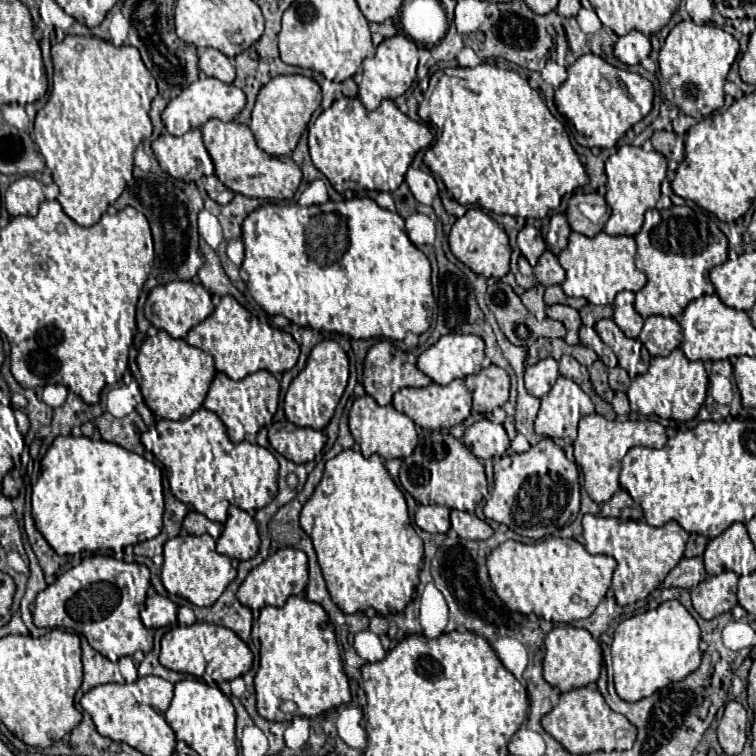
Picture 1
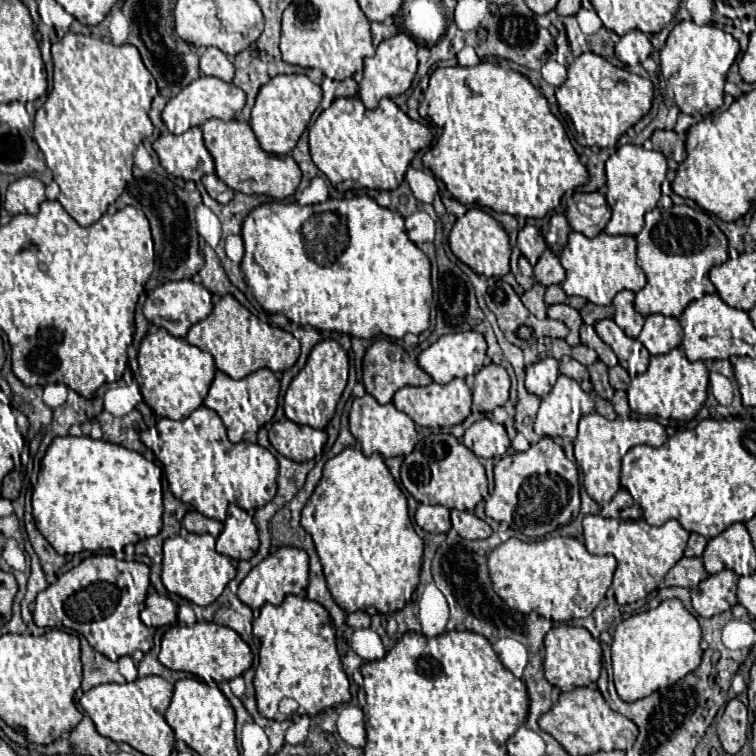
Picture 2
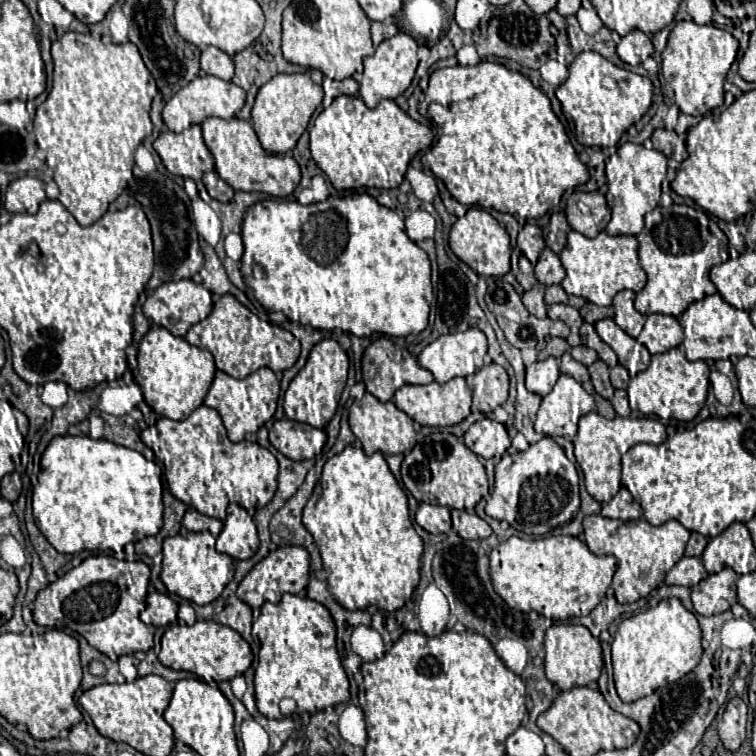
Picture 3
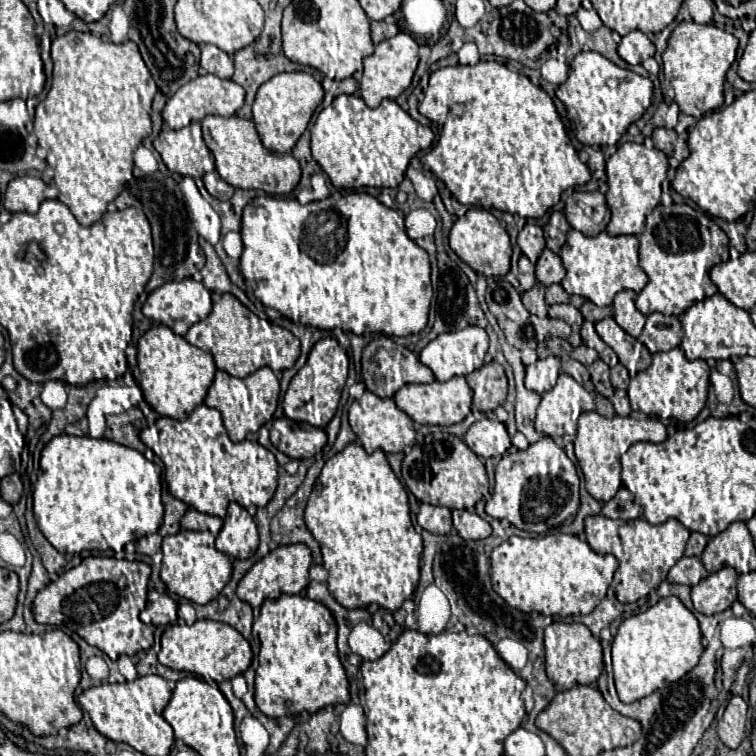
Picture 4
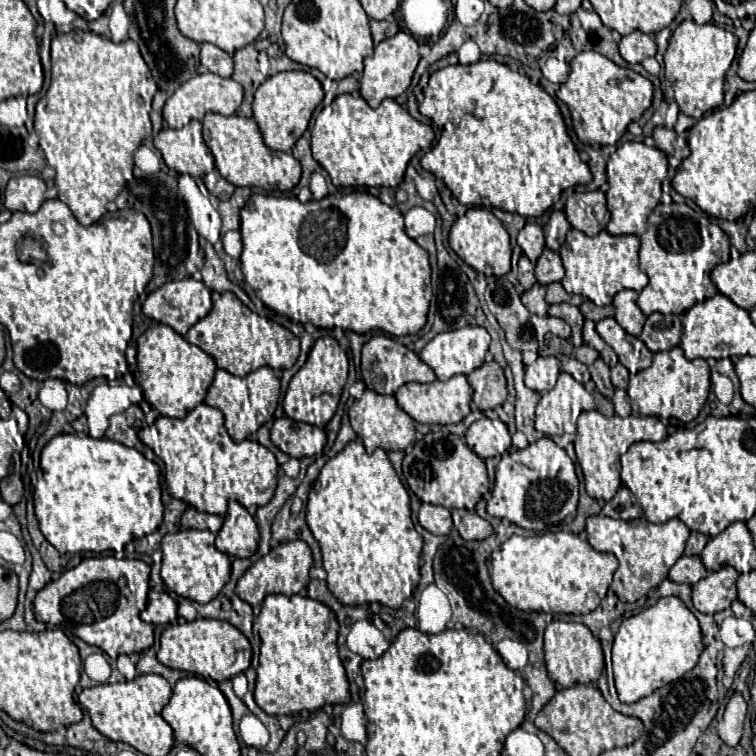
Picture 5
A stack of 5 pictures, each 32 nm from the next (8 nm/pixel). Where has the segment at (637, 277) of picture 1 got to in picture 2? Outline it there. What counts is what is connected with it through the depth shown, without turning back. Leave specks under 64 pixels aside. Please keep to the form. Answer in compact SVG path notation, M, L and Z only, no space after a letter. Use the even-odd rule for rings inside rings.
M570 232L568 244L560 254L560 262L566 270L562 288L568 296L582 296L598 306L612 304L612 298L620 290L638 292L646 284L646 274L636 264L636 238L634 236L610 236L600 232L596 238L586 238L580 232Z

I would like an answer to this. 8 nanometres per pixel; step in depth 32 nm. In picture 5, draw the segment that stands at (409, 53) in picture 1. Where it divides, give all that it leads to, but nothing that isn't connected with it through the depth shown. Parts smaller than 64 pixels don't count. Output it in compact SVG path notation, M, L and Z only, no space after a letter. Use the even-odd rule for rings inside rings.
M400 30L396 36L382 40L376 48L374 54L364 60L364 74L360 80L360 94L362 98L372 106L378 108L384 98L398 98L412 80L412 74L418 66L420 54L418 54L418 42L410 32Z

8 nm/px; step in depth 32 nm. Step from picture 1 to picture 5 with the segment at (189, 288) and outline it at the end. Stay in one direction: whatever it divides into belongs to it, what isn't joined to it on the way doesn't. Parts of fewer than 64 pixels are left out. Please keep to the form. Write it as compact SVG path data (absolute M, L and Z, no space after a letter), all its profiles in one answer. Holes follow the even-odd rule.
M184 278L184 280L172 280L166 282L164 286L160 286L158 290L154 290L152 294L148 294L142 312L162 324L168 324L170 328L174 328L176 332L180 332L182 336L198 322L202 320L212 308L212 298L210 298L210 290L204 286L204 282L198 282L194 278Z

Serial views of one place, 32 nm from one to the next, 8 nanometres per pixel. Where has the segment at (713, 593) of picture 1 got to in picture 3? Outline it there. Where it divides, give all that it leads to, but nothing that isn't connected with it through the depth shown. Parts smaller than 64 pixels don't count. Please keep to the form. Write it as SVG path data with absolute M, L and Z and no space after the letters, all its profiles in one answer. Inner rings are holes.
M724 568L704 578L692 588L694 610L702 616L712 616L732 608L732 604L736 604L736 580L738 574L732 568Z

